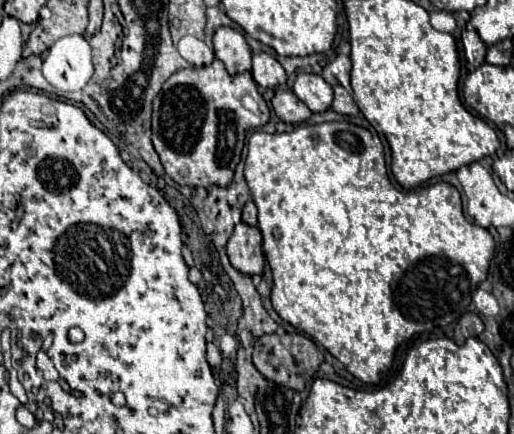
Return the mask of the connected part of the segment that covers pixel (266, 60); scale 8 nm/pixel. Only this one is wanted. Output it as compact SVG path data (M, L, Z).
M267 52L253 54L251 74L253 74L253 80L261 88L283 88L285 80L287 80L283 66L277 62L275 56L271 56Z

